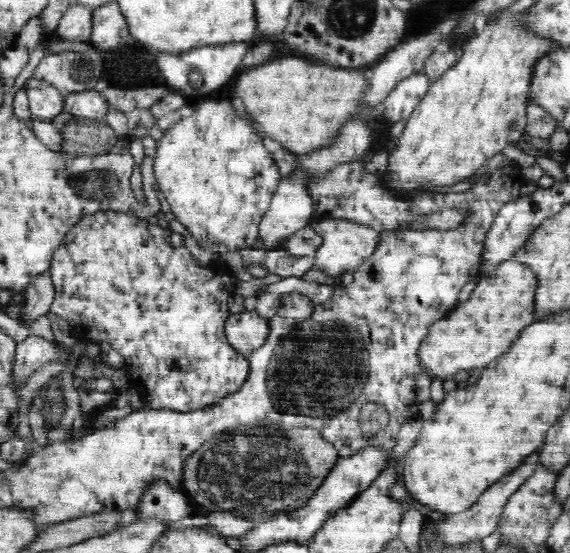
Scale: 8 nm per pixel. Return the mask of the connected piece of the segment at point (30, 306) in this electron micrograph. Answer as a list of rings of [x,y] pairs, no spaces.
[[[50,273],[41,274],[33,280],[30,286],[22,290],[24,303],[21,305],[21,319],[18,325],[30,327],[38,320],[39,316],[44,316],[51,311],[51,305],[54,301],[54,285],[50,279]]]

